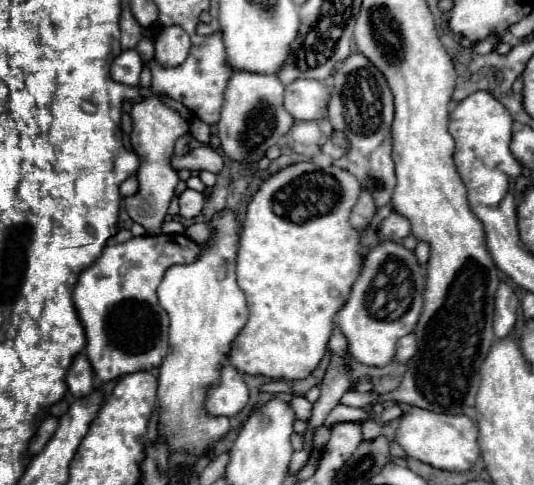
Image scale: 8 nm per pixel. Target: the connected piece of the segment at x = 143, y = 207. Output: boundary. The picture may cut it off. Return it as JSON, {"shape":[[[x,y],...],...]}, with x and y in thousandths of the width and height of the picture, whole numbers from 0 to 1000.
{"shape":[[[283,194],[253,210],[245,223],[245,247],[249,247],[245,297],[253,318],[264,322],[264,342],[257,351],[260,392],[257,400],[234,408],[234,429],[245,454],[264,462],[279,482],[301,482],[301,462],[309,454],[316,416],[335,375],[331,355],[316,342],[316,326],[324,322],[324,301],[331,285],[354,268],[354,256],[305,202],[309,202],[305,194]]]}

